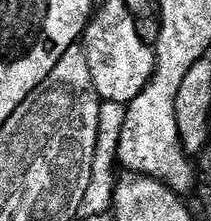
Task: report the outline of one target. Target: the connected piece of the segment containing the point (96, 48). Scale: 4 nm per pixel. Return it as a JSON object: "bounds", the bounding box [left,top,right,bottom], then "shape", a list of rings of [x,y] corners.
{"bounds":[82,16,156,105],"shape":[[[137,16],[128,19],[128,35],[82,35],[84,56],[90,65],[90,77],[94,81],[94,89],[99,93],[105,104],[121,103],[127,105],[142,93],[142,89],[152,80],[152,73],[156,70],[156,57],[151,46],[144,44],[140,36]]]}

